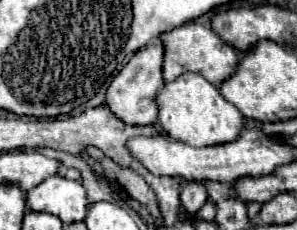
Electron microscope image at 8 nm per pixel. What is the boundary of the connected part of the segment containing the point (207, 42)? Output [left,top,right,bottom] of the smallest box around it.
[162,21,238,87]

